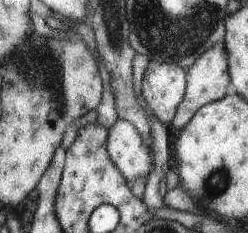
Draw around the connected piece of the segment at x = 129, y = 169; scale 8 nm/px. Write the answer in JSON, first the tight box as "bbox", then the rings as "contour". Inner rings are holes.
{"bbox":[107,119,153,184],"contour":[[[120,119],[108,131],[107,151],[121,175],[129,184],[135,179],[147,179],[153,171],[153,156],[137,127]]]}

